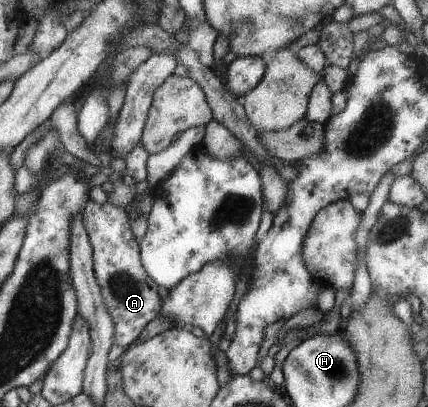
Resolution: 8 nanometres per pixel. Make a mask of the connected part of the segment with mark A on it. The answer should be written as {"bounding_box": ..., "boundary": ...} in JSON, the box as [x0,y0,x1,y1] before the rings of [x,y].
{"bounding_box":[82,199,162,349],"boundary":[[[89,199],[82,211],[82,223],[92,248],[92,273],[113,323],[112,345],[125,349],[158,315],[162,301],[157,294],[157,285],[141,266],[138,241],[131,232],[127,213],[109,201],[99,205]]]}

